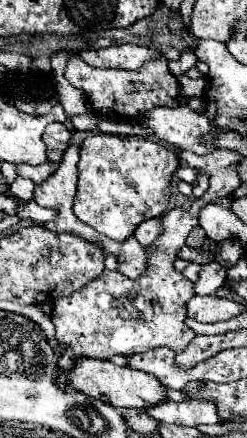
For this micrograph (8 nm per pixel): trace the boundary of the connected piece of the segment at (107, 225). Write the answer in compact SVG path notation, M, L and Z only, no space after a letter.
M93 135L81 145L79 181L75 195L75 217L113 241L127 241L133 237L139 223L167 211L171 195L173 171L179 167L179 157L161 143L143 137L115 137Z

